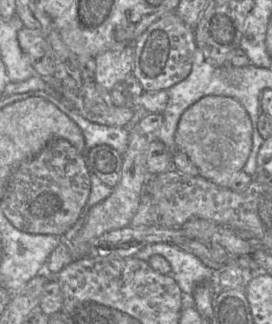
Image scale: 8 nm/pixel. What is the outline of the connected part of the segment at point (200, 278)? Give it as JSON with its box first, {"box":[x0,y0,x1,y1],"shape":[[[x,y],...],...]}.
{"box":[134,242,216,296],"shape":[[[159,242],[148,245],[134,257],[148,261],[153,255],[161,255],[171,266],[171,276],[184,295],[192,296],[194,288],[202,282],[213,282],[216,273],[204,265],[195,255],[185,252],[172,243]]]}

